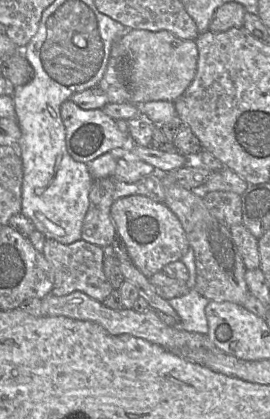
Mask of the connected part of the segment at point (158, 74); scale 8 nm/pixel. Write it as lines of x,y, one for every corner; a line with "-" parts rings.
129,30
121,37
127,53
127,86
132,103
142,105
149,101
173,102
191,84
197,71
198,49
195,41
182,40
162,30

